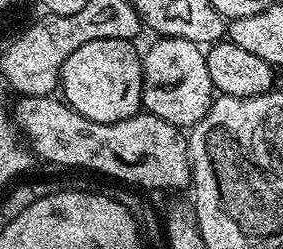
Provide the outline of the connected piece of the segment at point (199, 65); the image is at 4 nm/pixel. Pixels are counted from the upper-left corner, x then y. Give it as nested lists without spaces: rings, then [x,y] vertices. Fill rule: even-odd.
[[[159,37],[158,42],[151,44],[141,55],[142,60],[142,104],[141,109],[152,116],[160,116],[160,120],[168,120],[168,124],[179,128],[189,128],[203,118],[216,97],[212,84],[212,76],[208,76],[206,50],[192,40],[183,38]]]

